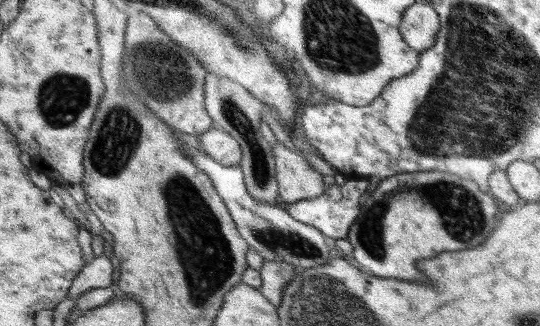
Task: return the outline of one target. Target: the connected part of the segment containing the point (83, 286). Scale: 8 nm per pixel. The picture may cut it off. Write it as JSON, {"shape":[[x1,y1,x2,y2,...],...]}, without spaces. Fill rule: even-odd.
{"shape":[[105,255,95,256,72,282,72,287,67,292,70,298,78,298,81,294,96,288,113,286,112,274,114,266]]}

